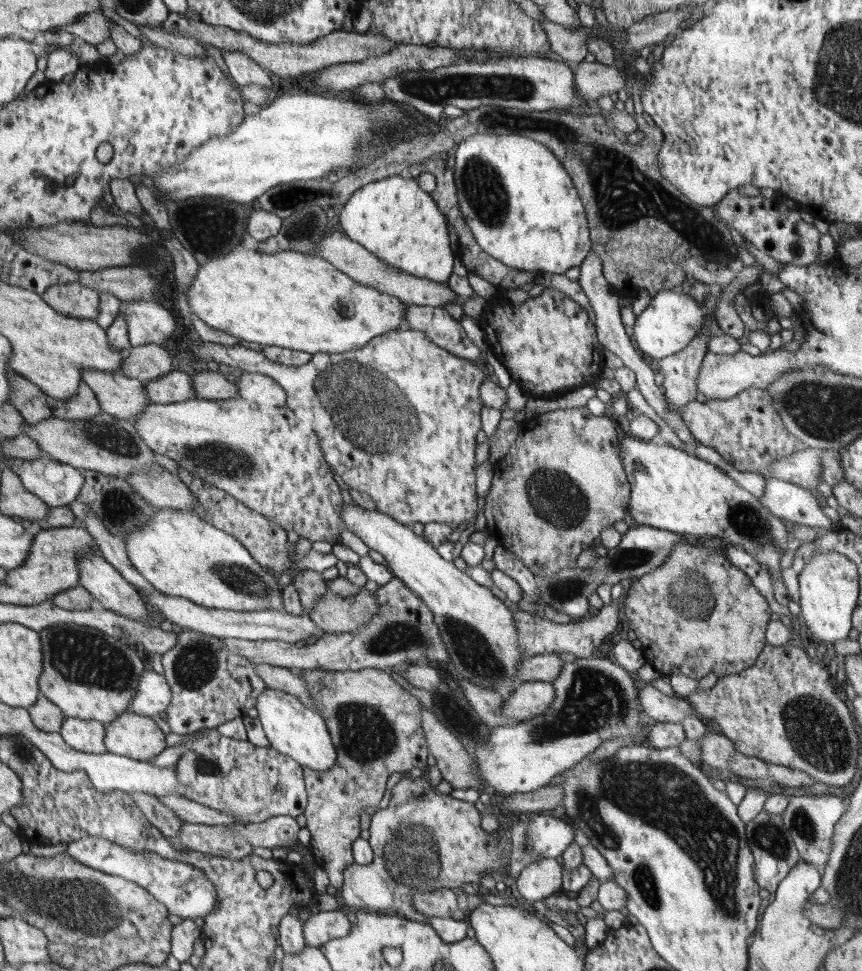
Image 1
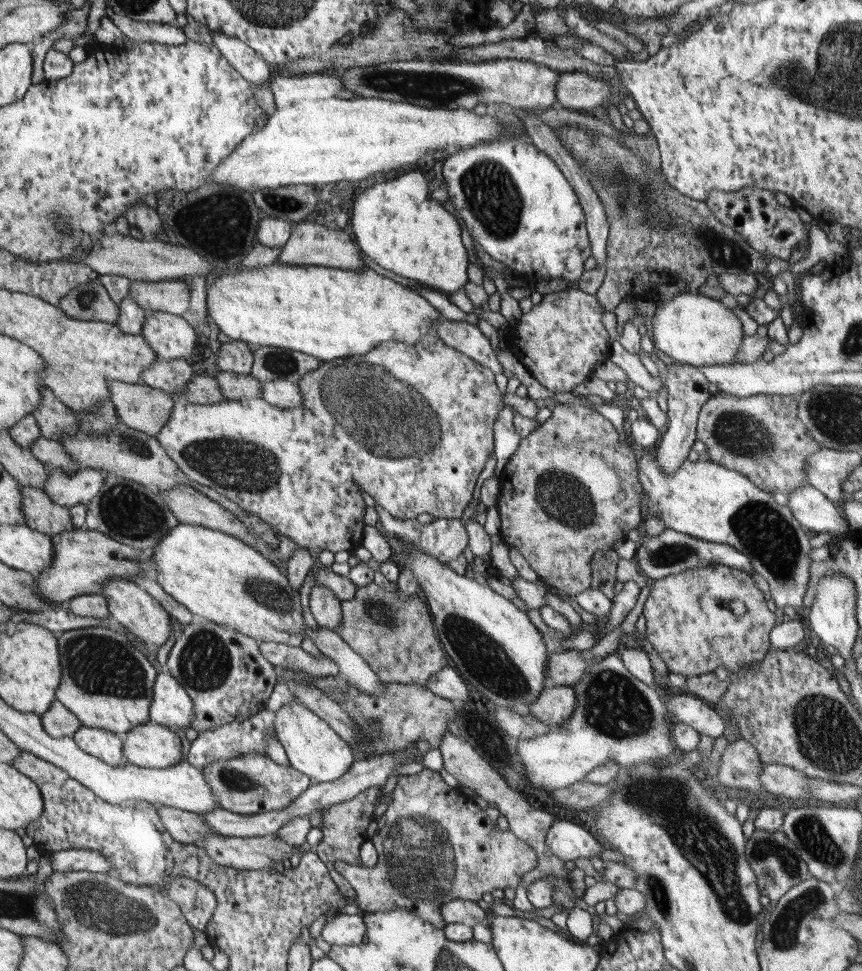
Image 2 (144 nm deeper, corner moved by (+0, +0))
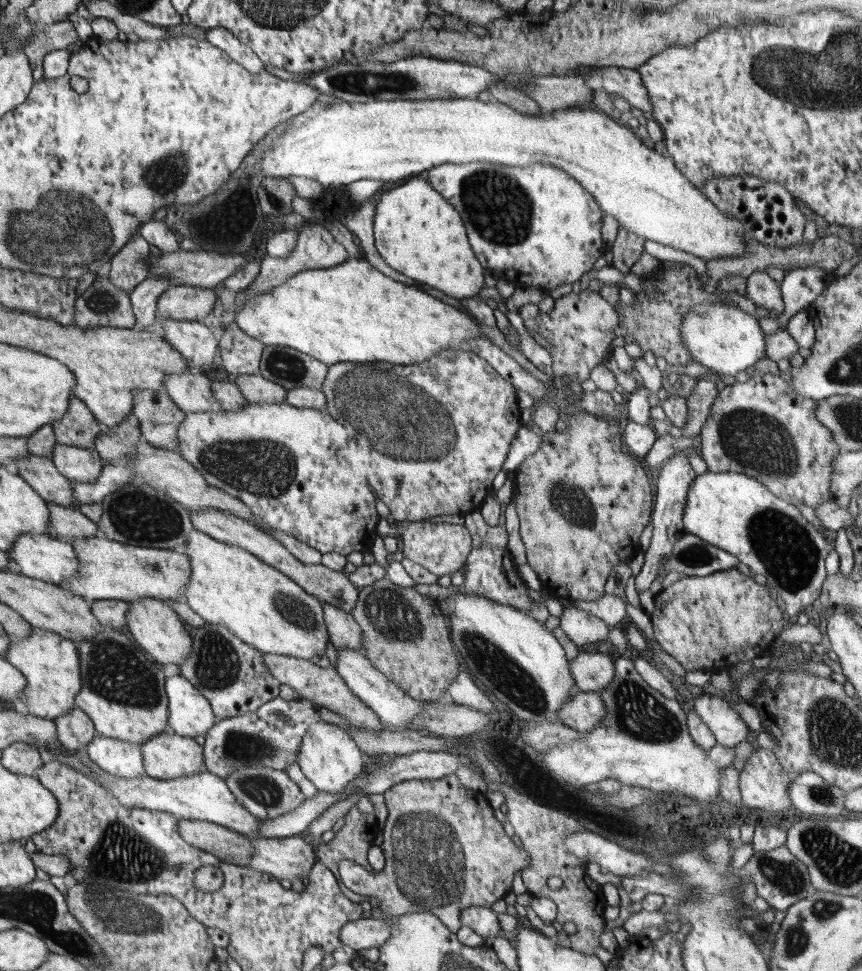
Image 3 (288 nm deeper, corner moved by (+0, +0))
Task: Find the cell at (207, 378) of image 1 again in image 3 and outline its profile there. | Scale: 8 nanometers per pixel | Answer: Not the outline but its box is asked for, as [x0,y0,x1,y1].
[235,374,287,404]

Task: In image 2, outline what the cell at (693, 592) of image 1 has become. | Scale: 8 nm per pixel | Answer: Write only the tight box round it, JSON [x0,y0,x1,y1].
[641,566,775,678]

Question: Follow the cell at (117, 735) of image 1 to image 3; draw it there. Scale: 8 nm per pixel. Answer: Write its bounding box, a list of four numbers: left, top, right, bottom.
[141,730,205,780]

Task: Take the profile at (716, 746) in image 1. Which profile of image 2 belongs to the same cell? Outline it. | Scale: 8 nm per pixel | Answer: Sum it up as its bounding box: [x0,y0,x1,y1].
[715,740,763,792]

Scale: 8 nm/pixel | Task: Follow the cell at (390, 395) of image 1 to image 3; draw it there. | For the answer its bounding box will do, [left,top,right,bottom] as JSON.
[321,348,523,522]

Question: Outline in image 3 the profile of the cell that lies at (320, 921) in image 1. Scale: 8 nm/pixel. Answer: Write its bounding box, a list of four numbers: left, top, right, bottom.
[339,916,391,952]

